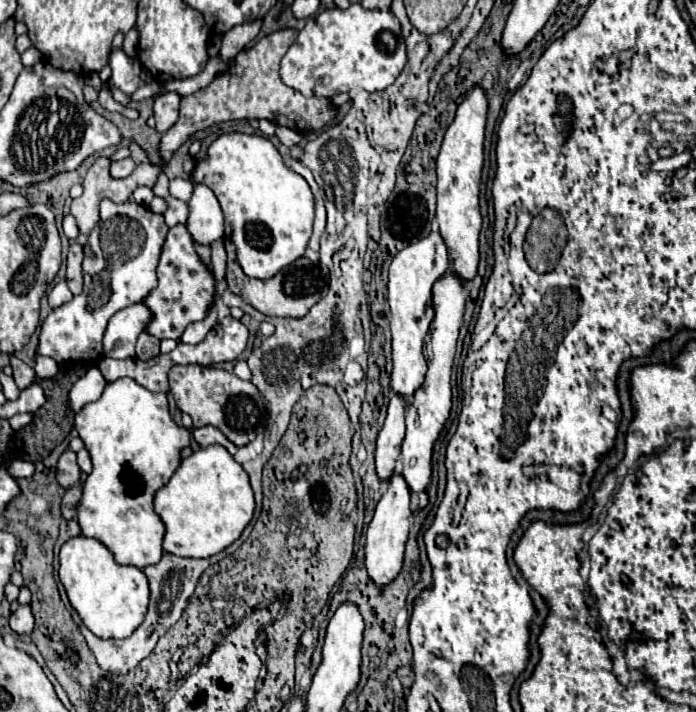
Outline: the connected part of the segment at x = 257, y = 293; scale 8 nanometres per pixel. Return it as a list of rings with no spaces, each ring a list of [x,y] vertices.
[[[224,239],[224,245],[226,245],[226,251],[228,251],[228,271],[226,271],[228,289],[234,295],[242,297],[246,303],[250,303],[260,313],[270,315],[270,317],[272,315],[278,315],[278,317],[304,317],[310,311],[310,307],[322,299],[322,293],[324,293],[324,289],[328,285],[326,275],[320,271],[318,265],[310,263],[306,257],[294,261],[292,265],[288,265],[286,269],[282,269],[274,277],[262,281],[262,279],[246,277],[242,273],[242,267],[236,261],[234,243],[230,239]]]

